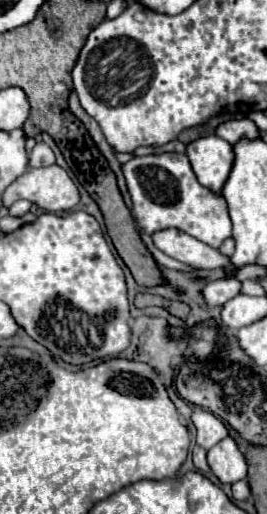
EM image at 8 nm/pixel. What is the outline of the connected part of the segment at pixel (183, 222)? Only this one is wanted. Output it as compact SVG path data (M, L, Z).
M165 152L131 158L129 162L121 164L121 170L127 182L127 190L131 194L131 202L135 206L137 224L147 234L163 228L177 228L213 248L219 248L221 242L231 236L227 202L197 182L185 154Z

